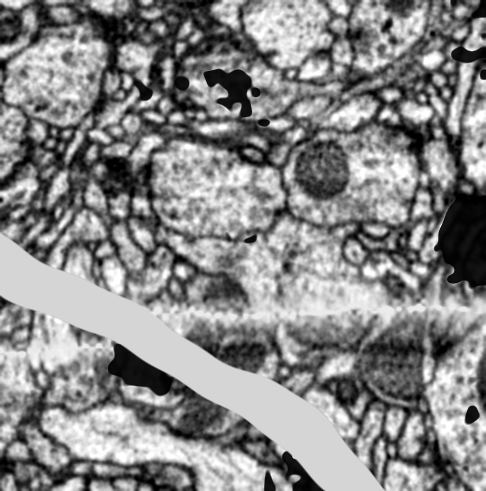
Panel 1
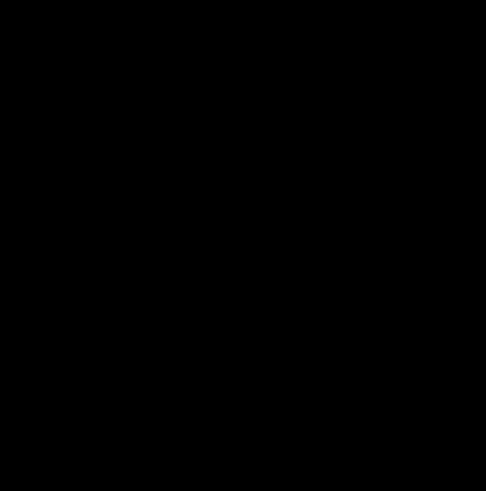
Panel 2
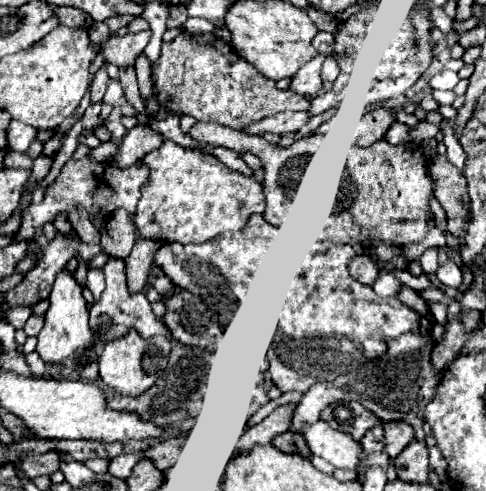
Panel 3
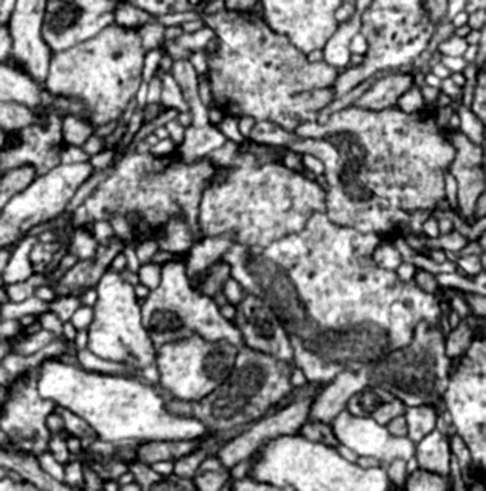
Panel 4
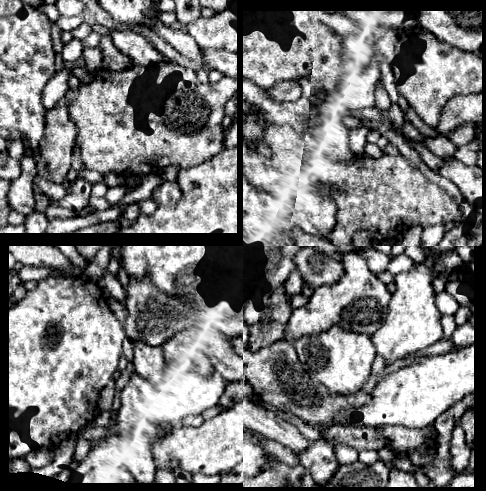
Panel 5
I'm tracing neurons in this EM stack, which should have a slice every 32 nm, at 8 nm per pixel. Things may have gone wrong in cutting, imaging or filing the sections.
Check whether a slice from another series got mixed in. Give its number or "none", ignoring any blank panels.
none

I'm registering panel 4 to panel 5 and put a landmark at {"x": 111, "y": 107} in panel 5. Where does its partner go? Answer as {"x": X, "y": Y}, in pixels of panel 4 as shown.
{"x": 416, "y": 148}

